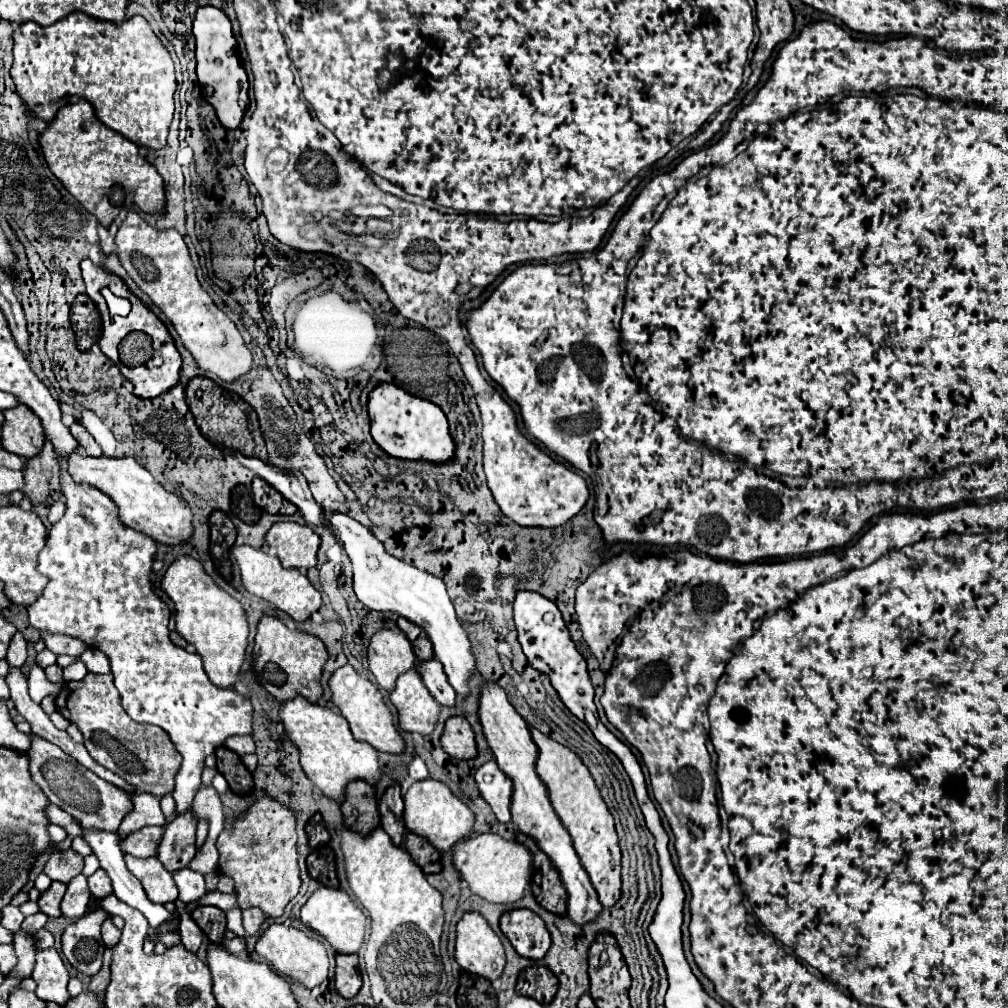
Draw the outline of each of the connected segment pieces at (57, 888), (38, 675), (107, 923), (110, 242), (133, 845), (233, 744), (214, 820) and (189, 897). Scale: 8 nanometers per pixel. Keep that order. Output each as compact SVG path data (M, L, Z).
M52 882L50 888L46 892L40 894L38 898L38 906L40 906L40 912L44 912L46 916L60 916L60 902L62 902L62 896L66 892L66 884L56 884Z
M34 663L28 675L28 689L32 700L40 704L47 695L57 696L60 693L61 687L52 684L47 679L44 670Z
M106 916L102 924L102 940L106 942L106 946L114 946L120 940L120 930L112 924L112 916Z
M98 224L98 236L100 236L100 246L104 254L112 254L116 250L114 244L114 236L116 236L116 224L112 224L110 228L104 228Z
M144 826L124 838L118 838L120 848L124 848L126 854L138 856L138 858L148 858L156 854L158 842L162 840L162 826Z
M232 736L224 742L224 746L232 748L232 752L236 754L248 754L248 752L254 752L254 740L252 736Z
M202 786L198 790L196 800L192 804L192 814L196 816L196 820L208 820L208 834L210 840L216 844L216 838L224 826L224 806L212 786Z
M182 868L180 872L174 872L174 882L178 886L178 892L180 892L180 900L184 904L190 904L190 902L196 902L200 896L204 896L206 892L206 886L204 886L204 876L196 870L190 870L190 868Z

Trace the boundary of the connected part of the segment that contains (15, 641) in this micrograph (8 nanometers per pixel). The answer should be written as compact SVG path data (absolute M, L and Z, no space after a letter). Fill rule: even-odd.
M16 632L12 636L12 644L8 646L6 660L8 660L8 664L18 666L18 668L24 664L24 660L26 660L26 640L24 640L24 636L20 632Z

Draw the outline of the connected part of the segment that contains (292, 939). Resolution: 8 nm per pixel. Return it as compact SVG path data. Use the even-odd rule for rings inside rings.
M270 924L264 930L264 934L258 938L256 952L262 958L266 958L276 972L288 976L290 980L294 980L306 988L318 986L328 976L328 954L326 954L324 944L314 938L308 938L302 930L298 930L294 926Z

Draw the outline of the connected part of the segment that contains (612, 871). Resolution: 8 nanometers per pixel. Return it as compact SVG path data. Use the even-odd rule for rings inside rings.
M530 726L530 734L534 738L534 744L538 746L536 772L548 788L550 802L558 818L562 820L564 828L568 830L574 850L584 870L588 872L594 890L598 892L600 902L604 906L612 906L620 898L620 848L614 830L614 818L608 812L608 806L604 804L594 784L594 778L590 770L584 766L584 762L580 760L580 756L532 726Z

